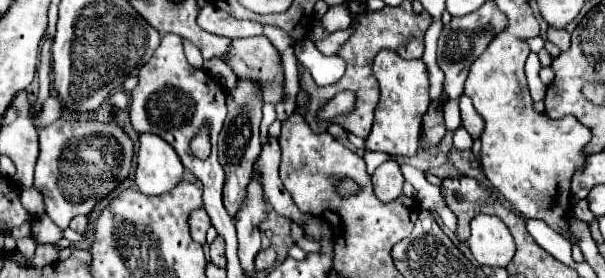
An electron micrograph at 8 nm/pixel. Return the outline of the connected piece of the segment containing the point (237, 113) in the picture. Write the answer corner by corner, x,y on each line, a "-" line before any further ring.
240,81
236,89
228,91
228,117
224,129
218,139
218,159
226,171
226,185
224,185
224,207
232,219
240,211
248,181
252,179
252,165
260,155
260,119
262,119
262,93
260,87
252,81

